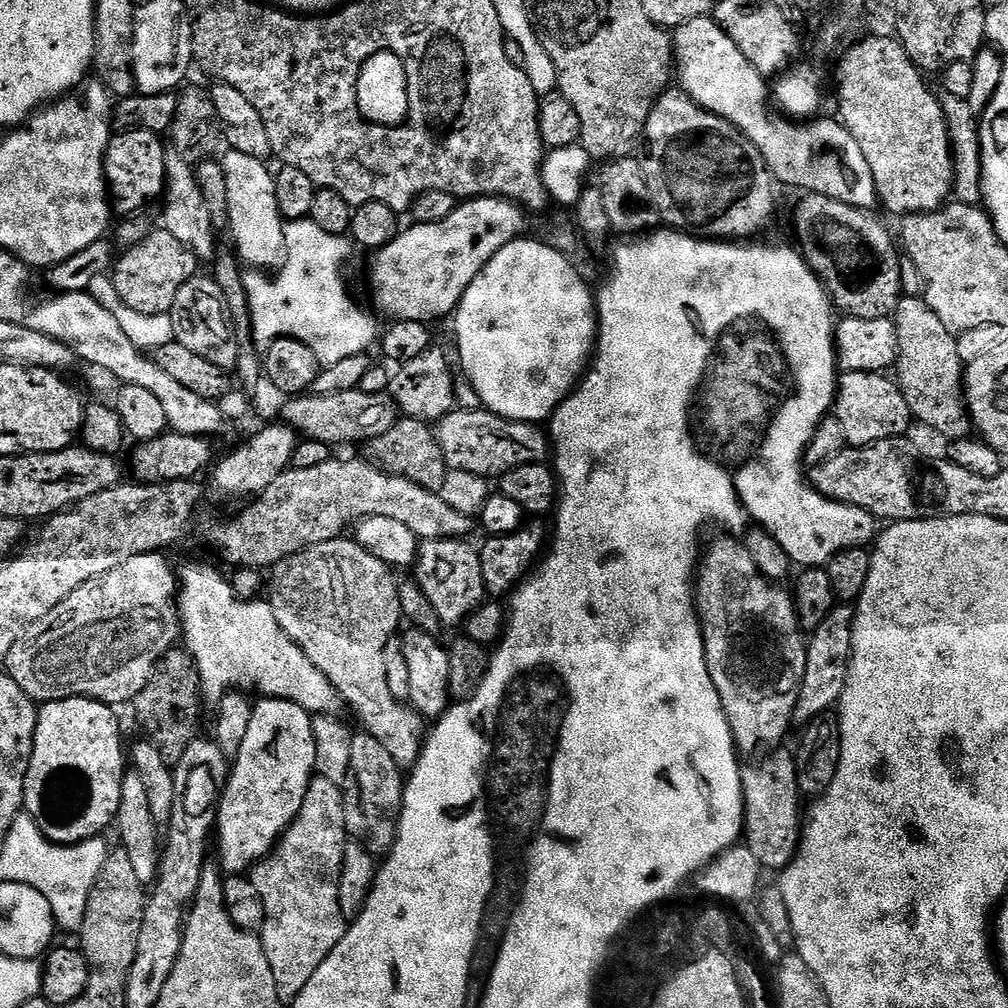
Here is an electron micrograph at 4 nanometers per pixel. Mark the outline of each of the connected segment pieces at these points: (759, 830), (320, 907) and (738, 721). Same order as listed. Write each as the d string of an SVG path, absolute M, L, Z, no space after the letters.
M784 746L777 747L771 753L769 760L761 764L752 764L743 769L740 774L742 790L744 791L744 830L742 840L754 857L760 863L761 869L768 868L773 874L779 873L786 865L796 857L796 850L800 847L800 833L802 831L802 808L800 812L800 800L802 793L798 786L798 774L796 762L791 751Z
M313 775L302 810L284 832L267 860L251 869L250 879L266 906L264 926L258 935L285 1006L302 994L314 970L326 962L330 950L342 942L349 921L338 906L338 882L344 869L344 847L350 837L344 825L344 793L330 778Z
M728 538L732 540L716 540L712 545L707 545L706 551L703 553L702 559L698 564L698 571L696 574L696 581L694 584L694 599L696 601L696 613L700 619L700 626L704 630L704 661L706 662L706 666L708 667L708 673L710 674L710 678L714 682L714 690L718 690L718 698L722 702L722 710L726 714L726 718L728 719L728 725L732 727L732 738L736 741L736 747L739 749L741 753L744 752L756 752L759 748L768 748L767 750L772 750L777 747L781 743L780 740L784 735L788 732L788 727L793 727L794 721L792 715L794 714L794 710L796 709L796 693L800 691L800 683L802 682L802 678L806 674L806 654L808 653L808 649L806 647L805 637L802 635L802 629L799 622L796 620L796 606L791 595L788 596L783 592L781 585L779 583L768 580L766 577L761 574L758 569L754 566L754 558L750 558L750 554L748 553L748 549L744 547L743 543L739 539L736 538Z

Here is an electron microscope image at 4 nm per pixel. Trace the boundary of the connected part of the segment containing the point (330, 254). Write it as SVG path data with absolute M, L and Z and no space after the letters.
M311 219L307 220L290 220L284 226L284 250L285 257L283 264L280 265L276 276L271 280L271 275L265 274L260 270L248 270L244 274L244 285L248 291L250 298L250 314L252 315L252 339L256 341L257 345L267 346L276 340L282 339L284 336L292 336L298 342L306 342L306 346L310 346L310 350L314 350L314 354L320 359L321 365L327 366L334 362L342 362L342 358L350 358L351 356L359 356L369 351L368 347L375 345L378 340L378 330L376 334L376 320L368 312L363 312L354 301L348 297L348 288L344 285L344 263L348 260L348 255L351 254L354 244L348 236L335 236L334 234L326 234L326 230L319 228Z

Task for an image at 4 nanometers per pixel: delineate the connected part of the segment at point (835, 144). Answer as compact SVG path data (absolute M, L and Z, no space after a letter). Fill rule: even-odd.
M713 17L692 19L676 28L672 37L680 87L693 103L731 122L750 138L779 185L800 188L809 195L834 198L844 205L865 210L873 209L871 207L879 203L870 166L844 124L833 117L796 123L770 113L772 104L767 79L747 61L742 50L734 45Z

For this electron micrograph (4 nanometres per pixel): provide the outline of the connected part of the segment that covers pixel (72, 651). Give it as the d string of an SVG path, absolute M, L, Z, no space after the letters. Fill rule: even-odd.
M159 552L135 556L130 558L130 562L78 586L70 598L58 602L46 618L34 622L30 631L14 642L6 665L8 676L26 690L31 700L41 705L75 696L101 700L109 706L135 701L146 682L150 682L150 674L154 674L158 661L181 639L180 609L176 597L178 576L174 568L172 572L166 557Z

